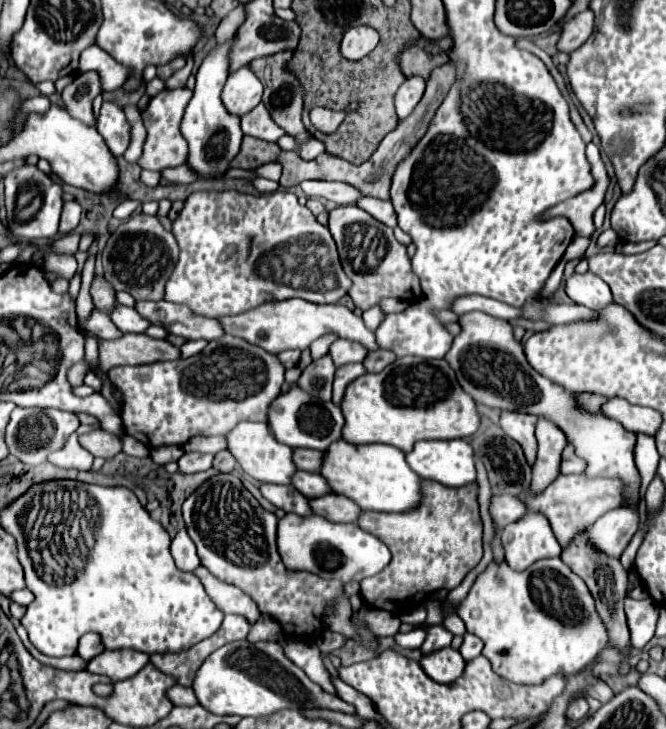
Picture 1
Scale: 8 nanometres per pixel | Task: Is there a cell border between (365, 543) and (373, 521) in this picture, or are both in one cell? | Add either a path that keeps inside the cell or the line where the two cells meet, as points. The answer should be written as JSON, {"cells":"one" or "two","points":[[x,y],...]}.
{"cells":"two","points":[[356,522],[358,527],[375,535],[384,545],[387,545],[391,553],[390,563],[386,565],[385,570],[359,582]]}

